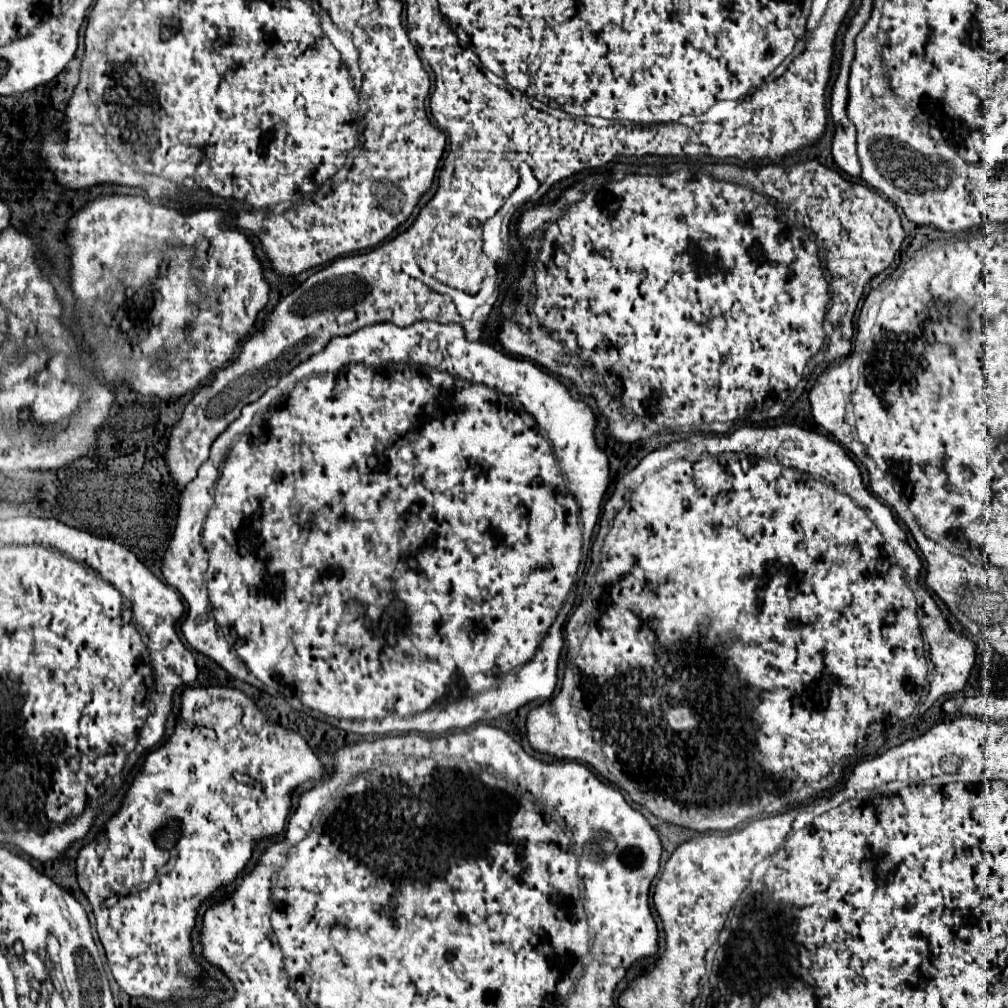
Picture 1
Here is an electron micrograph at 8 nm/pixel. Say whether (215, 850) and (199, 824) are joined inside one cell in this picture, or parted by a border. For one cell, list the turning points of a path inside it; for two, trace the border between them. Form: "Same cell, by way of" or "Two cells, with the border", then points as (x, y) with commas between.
Same cell, by way of (205, 839)

